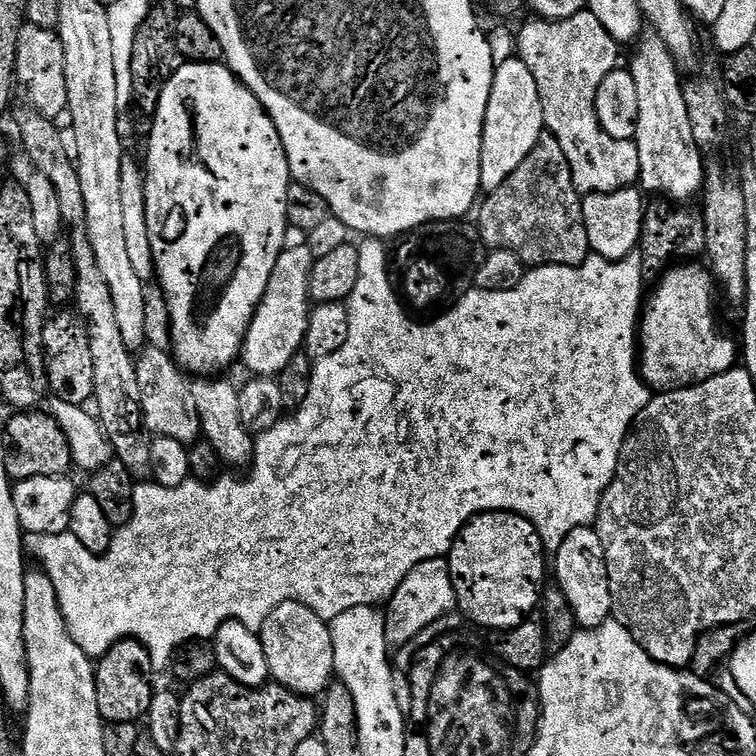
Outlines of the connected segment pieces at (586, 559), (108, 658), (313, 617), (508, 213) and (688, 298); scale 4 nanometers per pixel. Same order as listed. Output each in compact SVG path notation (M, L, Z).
M595 527L575 528L566 534L562 546L554 553L556 560L555 583L563 590L568 605L576 616L581 629L597 628L613 615L610 578L606 566L606 554L602 550L602 538Z
M119 640L106 655L99 657L94 668L96 674L96 693L98 694L98 710L100 717L108 724L136 724L147 717L152 701L154 685L144 677L144 672L153 671L152 659L148 656L148 651L139 640Z
M293 600L282 602L266 618L258 635L266 654L268 675L275 683L309 698L319 697L333 683L336 667L332 630L314 610Z
M550 134L540 136L534 150L526 154L526 162L498 190L483 197L479 212L478 227L485 245L492 250L501 248L518 254L526 266L565 264L575 268L590 255L582 196L574 186L558 138Z
M680 262L688 264L680 264L677 268L675 266L669 267L656 281L656 289L652 293L649 291L646 296L646 303L642 308L642 319L638 324L638 371L640 379L648 385L649 389L659 390L660 392L670 392L674 388L689 388L691 384L698 384L717 376L723 372L728 372L737 363L738 360L738 344L737 341L731 340L728 336L723 336L720 333L720 328L716 325L716 296L718 300L718 288L714 283L714 277L707 267L699 268L696 262Z

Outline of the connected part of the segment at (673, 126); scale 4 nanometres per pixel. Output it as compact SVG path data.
M645 33L635 48L628 71L634 78L638 93L638 125L635 126L634 138L638 146L638 182L645 193L662 194L661 197L669 201L684 204L703 189L706 166L702 162L703 153L692 136L683 96L684 86L680 82L682 76L673 56L656 33Z

